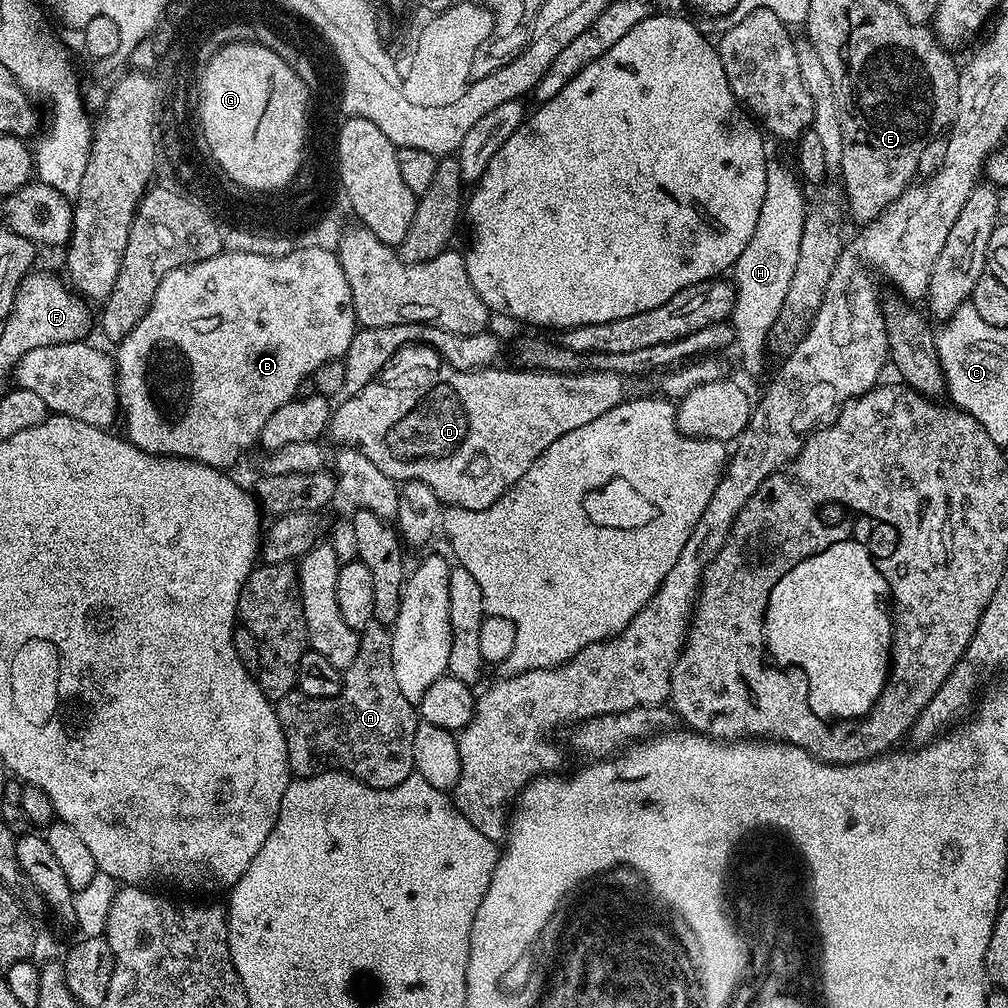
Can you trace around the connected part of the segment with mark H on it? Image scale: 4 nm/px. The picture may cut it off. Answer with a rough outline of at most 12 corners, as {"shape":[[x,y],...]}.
{"shape":[[769,163],[758,226],[734,265],[730,323],[752,376],[784,305],[806,211]]}

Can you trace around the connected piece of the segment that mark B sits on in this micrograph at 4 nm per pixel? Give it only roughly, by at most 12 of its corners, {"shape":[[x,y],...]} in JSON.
{"shape":[[330,249],[170,270],[114,352],[123,435],[228,470],[354,298]]}

